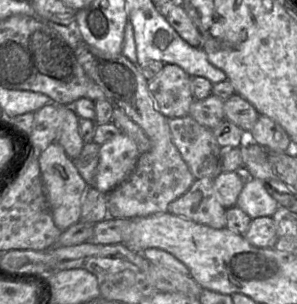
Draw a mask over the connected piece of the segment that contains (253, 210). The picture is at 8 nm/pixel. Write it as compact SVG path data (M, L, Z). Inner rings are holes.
M246 179L238 196L235 206L243 210L251 219L262 216L272 217L279 207L276 199L267 191L264 181L266 180Z

